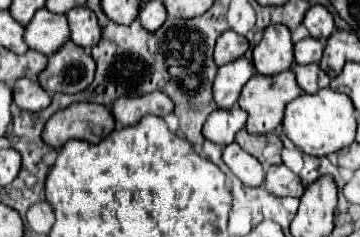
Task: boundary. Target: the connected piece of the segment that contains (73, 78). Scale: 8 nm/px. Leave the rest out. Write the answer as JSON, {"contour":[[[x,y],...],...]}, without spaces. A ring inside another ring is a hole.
{"contour":[[[68,41],[48,59],[48,67],[38,75],[38,83],[48,93],[78,93],[92,83],[94,69],[86,49]]]}

